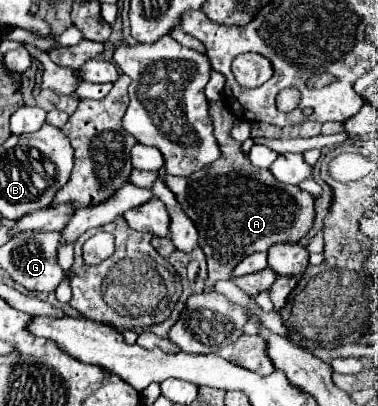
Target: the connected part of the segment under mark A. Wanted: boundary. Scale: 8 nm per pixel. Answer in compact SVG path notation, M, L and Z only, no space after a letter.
M225 101L209 103L209 117L221 157L189 177L163 175L165 185L175 193L179 205L199 229L199 243L209 265L205 291L209 291L215 281L229 279L233 267L247 255L261 249L267 251L275 243L297 243L311 229L315 217L313 197L307 191L295 185L283 185L273 179L267 169L251 165L241 143L233 141L229 135L237 117L229 111Z

